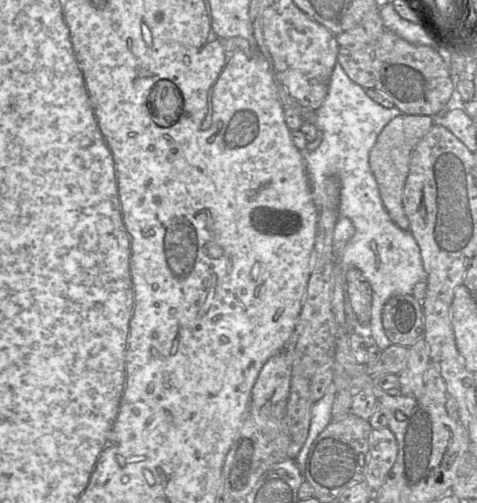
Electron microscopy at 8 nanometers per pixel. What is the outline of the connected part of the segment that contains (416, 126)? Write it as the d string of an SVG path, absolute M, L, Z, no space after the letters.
M401 114L393 118L381 131L369 155L370 169L377 181L383 205L391 220L402 230L409 230L410 223L403 208L403 190L410 169L411 154L419 141L430 131L435 119L426 115Z

